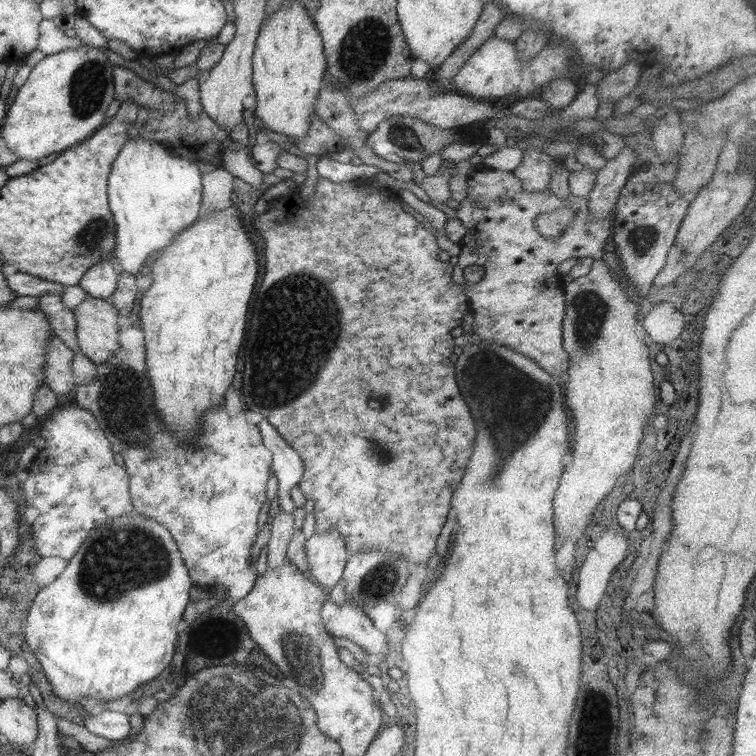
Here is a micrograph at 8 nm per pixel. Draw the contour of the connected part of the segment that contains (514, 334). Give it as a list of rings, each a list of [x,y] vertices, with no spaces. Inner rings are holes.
[[[478,160],[474,162],[474,164],[467,170],[466,175],[466,184],[468,184],[468,188],[466,188],[466,198],[462,200],[461,203],[458,204],[457,210],[457,218],[466,226],[467,232],[464,237],[461,239],[459,247],[461,248],[461,252],[458,256],[459,262],[453,268],[453,281],[462,286],[464,288],[464,295],[468,297],[469,308],[473,314],[473,324],[474,326],[471,330],[474,331],[474,336],[480,338],[484,341],[494,341],[494,343],[506,345],[506,347],[510,347],[510,349],[514,351],[518,351],[521,355],[532,359],[546,371],[546,373],[552,375],[553,377],[558,377],[562,372],[567,372],[568,366],[570,366],[570,359],[568,359],[568,353],[566,353],[566,349],[563,347],[563,318],[565,315],[565,294],[564,294],[564,284],[565,282],[562,279],[562,276],[558,273],[558,266],[564,262],[564,260],[568,260],[568,258],[579,258],[579,257],[590,257],[593,259],[601,259],[604,256],[604,248],[606,248],[606,242],[608,242],[608,238],[610,238],[610,229],[613,228],[613,223],[615,222],[614,215],[612,214],[609,219],[605,220],[604,218],[600,219],[590,219],[590,211],[588,211],[588,197],[578,197],[576,195],[572,195],[570,193],[566,199],[558,198],[554,193],[550,190],[550,188],[546,189],[546,191],[542,192],[533,192],[528,193],[524,188],[522,188],[522,181],[518,179],[518,177],[514,176],[512,171],[497,171],[496,169],[491,169],[488,166],[480,163]],[[564,207],[572,207],[572,209],[576,209],[576,216],[574,216],[572,226],[566,228],[562,234],[560,234],[560,238],[557,240],[552,240],[552,242],[548,242],[538,230],[536,230],[536,224],[534,224],[534,219],[538,217],[538,215],[557,208]],[[466,266],[482,266],[482,272],[484,272],[484,276],[482,276],[481,280],[478,280],[478,283],[473,285],[466,285],[464,283],[464,268]]]

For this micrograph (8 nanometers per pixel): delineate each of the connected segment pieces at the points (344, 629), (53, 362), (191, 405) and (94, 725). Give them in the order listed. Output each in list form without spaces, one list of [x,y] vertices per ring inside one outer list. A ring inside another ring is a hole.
[[[328,600],[322,605],[322,622],[326,626],[326,630],[332,637],[348,638],[362,647],[364,653],[369,655],[370,650],[376,654],[386,654],[388,652],[388,644],[384,634],[374,628],[371,621],[367,621],[364,615],[360,614],[358,606],[349,603],[342,606],[339,600]]]
[[[52,333],[52,341],[48,345],[48,361],[44,365],[44,383],[58,396],[68,394],[76,387],[74,374],[72,374],[72,359],[74,351]]]
[[[230,205],[222,210],[210,211],[208,215],[202,214],[190,227],[182,229],[178,235],[172,238],[170,245],[166,245],[166,248],[162,249],[160,256],[154,260],[152,267],[148,271],[154,280],[150,288],[143,294],[141,310],[139,311],[140,327],[145,334],[146,373],[150,377],[152,403],[154,403],[156,415],[158,415],[160,421],[166,424],[164,427],[168,431],[174,430],[176,439],[186,438],[186,436],[190,436],[190,432],[196,432],[194,424],[198,424],[198,416],[202,416],[202,412],[206,411],[206,408],[222,405],[226,398],[226,393],[232,385],[232,380],[234,380],[238,352],[242,348],[244,334],[246,334],[246,322],[248,322],[246,316],[248,316],[248,308],[250,308],[248,304],[252,300],[252,294],[254,294],[254,288],[256,288],[256,282],[258,282],[258,276],[260,275],[258,268],[260,268],[260,262],[258,262],[258,250],[256,250],[254,240],[252,240],[250,232],[245,230],[244,225],[242,225],[240,211],[234,205]]]
[[[107,707],[105,711],[99,715],[85,714],[83,725],[92,734],[102,736],[108,740],[121,741],[128,738],[130,732],[129,715],[116,711],[111,707]]]

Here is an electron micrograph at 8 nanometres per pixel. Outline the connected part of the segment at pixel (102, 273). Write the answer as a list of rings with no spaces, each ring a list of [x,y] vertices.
[[[102,258],[100,262],[86,270],[78,285],[89,296],[107,300],[115,292],[118,279],[118,267],[114,260]]]

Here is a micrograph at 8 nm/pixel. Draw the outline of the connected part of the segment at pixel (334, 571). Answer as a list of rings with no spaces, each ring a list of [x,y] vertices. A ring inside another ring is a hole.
[[[338,532],[315,533],[304,546],[309,565],[306,574],[328,592],[340,583],[345,572],[349,557],[345,541]]]

